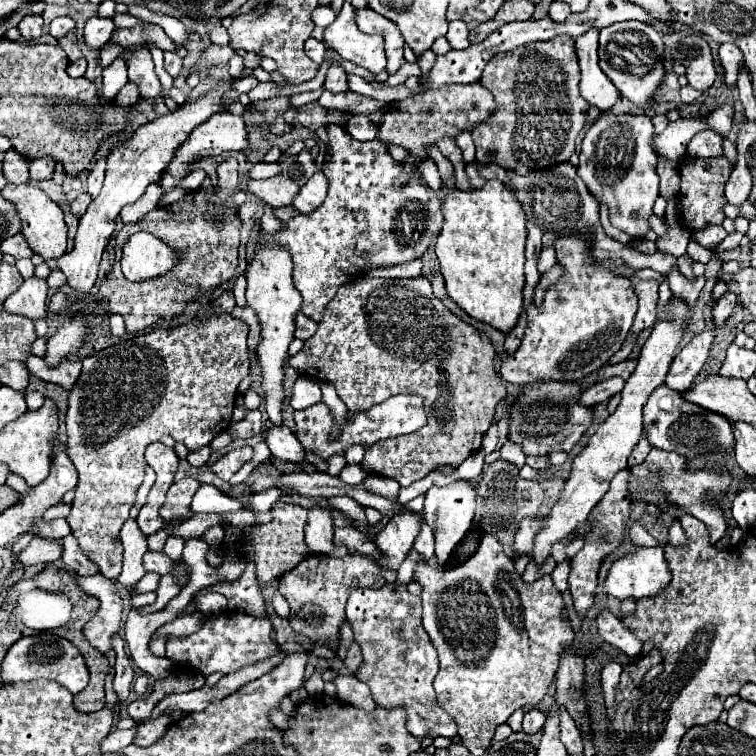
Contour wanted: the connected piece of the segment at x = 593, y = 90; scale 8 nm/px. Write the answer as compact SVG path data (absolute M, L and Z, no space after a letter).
M595 28L575 38L575 48L581 66L581 96L591 106L597 106L601 112L607 112L619 100L619 92L617 88L613 88L613 84L609 84L607 76L599 68L597 38L599 32Z

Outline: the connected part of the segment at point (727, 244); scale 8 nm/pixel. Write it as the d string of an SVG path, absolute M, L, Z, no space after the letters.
M735 232L733 234L728 234L725 240L717 246L717 248L713 251L711 251L714 255L720 253L724 250L729 250L732 248L736 248L740 245L741 239L744 237L744 234Z

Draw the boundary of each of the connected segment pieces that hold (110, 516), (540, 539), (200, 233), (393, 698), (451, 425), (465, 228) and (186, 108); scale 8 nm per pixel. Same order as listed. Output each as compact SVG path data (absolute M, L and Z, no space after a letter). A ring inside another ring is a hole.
M221 314L221 316L203 316L199 320L191 320L183 326L171 328L171 330L153 330L151 334L141 334L141 336L133 336L125 342L119 342L115 346L109 346L89 358L83 360L83 374L79 376L75 388L69 392L69 410L67 410L67 454L73 460L77 472L79 472L79 484L75 488L75 500L73 500L73 508L69 512L69 516L65 518L71 526L71 534L77 538L81 550L97 564L99 572L105 578L115 580L121 574L121 566L123 566L123 544L119 542L119 530L125 524L125 520L129 518L129 510L135 504L135 494L143 482L145 476L145 450L151 442L157 442L163 434L173 436L173 440L183 442L189 450L197 450L201 446L207 446L217 434L221 434L223 430L227 430L229 422L231 422L231 412L235 406L235 396L237 396L237 386L239 382L249 374L249 364L251 364L251 356L247 350L247 336L249 336L249 326L237 318L233 318L231 314Z
M673 298L669 302L669 312L673 316L671 322L667 320L657 320L653 326L653 332L649 336L649 340L645 342L641 356L639 356L639 364L635 368L635 372L627 378L625 388L621 392L621 404L617 406L617 410L595 430L595 434L591 436L589 444L573 458L571 464L571 474L565 480L565 488L559 496L559 500L553 504L545 528L541 528L541 532L537 532L535 542L533 542L533 560L537 566L541 566L549 556L551 556L551 546L561 542L561 540L573 540L577 538L579 528L587 522L589 512L595 508L595 504L605 496L605 492L609 490L609 482L611 478L627 466L627 458L631 454L631 450L637 446L639 438L641 438L641 428L643 428L643 404L647 402L647 398L651 396L651 392L661 386L665 382L667 370L671 366L673 354L677 350L677 344L681 342L681 338L687 332L689 320L685 320L685 316L689 314L689 306L679 300Z
M189 192L181 200L177 200L169 210L155 208L147 214L139 224L125 226L115 237L115 263L99 288L97 300L107 300L109 312L119 312L125 320L125 330L129 334L139 332L147 326L153 326L159 320L173 320L181 316L189 302L199 300L201 296L209 294L217 286L229 282L237 270L237 252L239 252L239 232L241 232L241 218L237 212L229 212L225 216L225 224L213 224L213 220L205 220L205 204L209 204L209 196L205 192ZM147 230L153 236L161 238L169 246L181 252L181 262L167 274L157 280L145 282L129 282L121 271L121 256L123 244L127 242L129 234Z
M385 584L383 588L371 590L371 588L357 588L351 592L347 600L347 622L353 628L355 642L363 650L363 662L355 676L365 682L371 688L373 700L385 708L395 708L395 706L405 706L407 710L407 728L413 736L425 738L455 738L457 736L457 724L455 720L443 712L443 708L437 704L435 690L433 690L433 680L439 672L439 660L437 660L437 650L433 642L429 640L429 634L425 632L421 624L421 598L413 596L407 592L405 584Z
M419 276L409 280L359 278L355 282L343 284L337 290L335 298L327 304L325 316L319 322L315 336L305 342L299 354L289 358L289 364L315 382L331 382L349 412L363 412L365 408L385 402L393 394L407 392L425 398L425 410L429 414L427 426L413 434L373 444L365 450L365 458L361 462L367 472L393 478L401 486L409 486L425 474L443 466L457 468L467 456L481 448L481 440L493 424L495 408L507 396L505 382L493 368L493 358L495 350L491 346L491 340L451 314L447 306L431 294L431 282Z
M489 180L485 188L463 192L447 188L443 200L443 228L435 242L447 294L473 320L485 322L501 332L517 326L523 310L523 266L525 266L525 212L513 192L501 180Z
M219 82L203 96L179 106L175 112L169 112L145 126L139 126L131 140L117 146L109 154L101 194L89 204L87 212L79 218L79 230L75 234L75 248L57 260L63 274L67 276L67 284L75 290L77 300L83 300L83 296L91 292L97 280L101 254L113 236L115 220L121 208L137 202L143 196L145 188L157 182L165 174L165 168L169 166L169 160L173 160L173 152L177 150L177 144L181 144L181 140L185 140L185 136L189 136L189 132L193 132L197 124L203 124L213 114L223 110L223 92L227 88L231 88L231 82Z

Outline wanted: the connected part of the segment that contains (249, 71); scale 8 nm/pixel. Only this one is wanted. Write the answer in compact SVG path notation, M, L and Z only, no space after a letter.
M247 52L245 56L243 56L243 72L241 72L241 78L245 78L245 76L253 76L253 70L255 68L259 68L261 66L261 54L257 54L257 52Z

